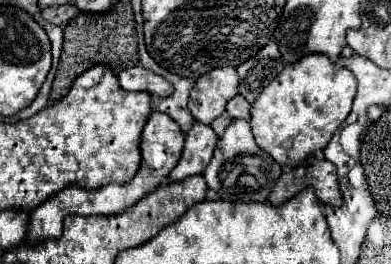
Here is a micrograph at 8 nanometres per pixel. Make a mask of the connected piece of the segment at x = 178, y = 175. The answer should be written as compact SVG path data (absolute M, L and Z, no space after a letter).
M195 121L191 131L185 135L183 155L173 173L169 173L169 181L183 181L185 177L203 173L213 157L215 145L217 145L215 131L209 125Z

